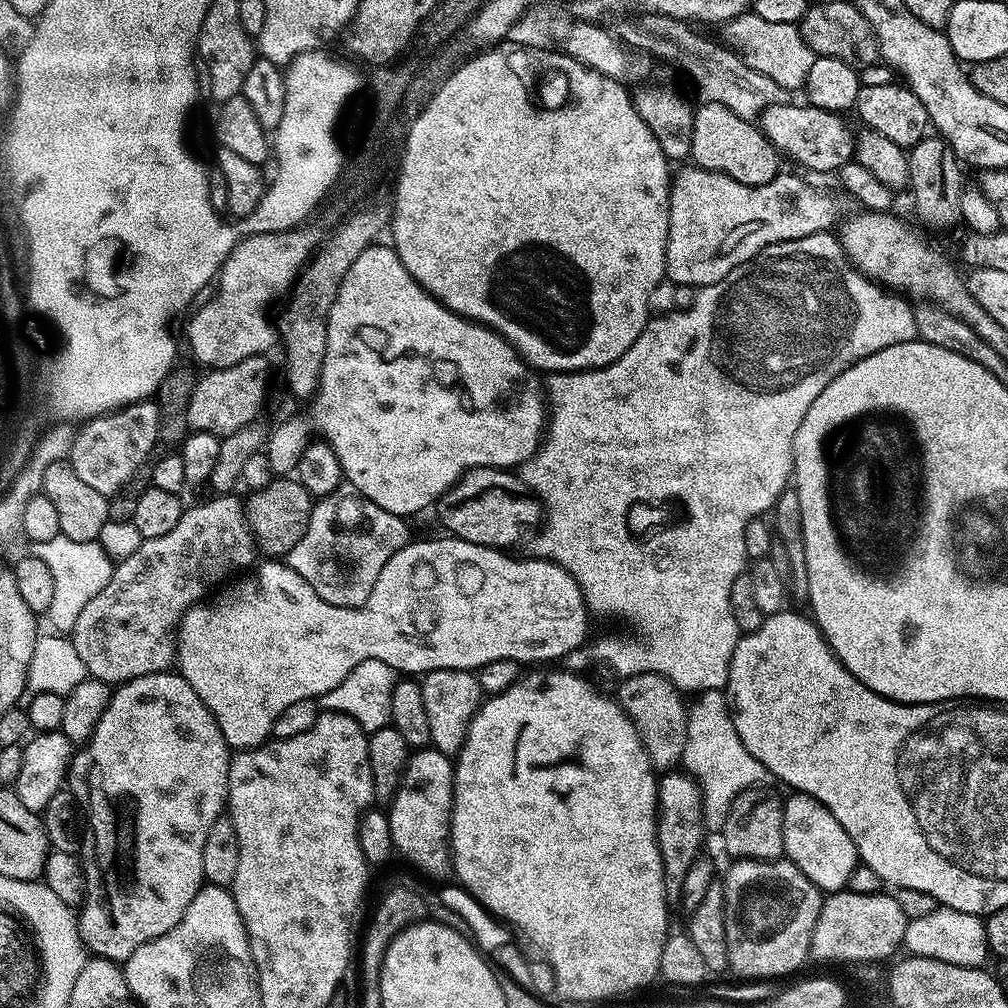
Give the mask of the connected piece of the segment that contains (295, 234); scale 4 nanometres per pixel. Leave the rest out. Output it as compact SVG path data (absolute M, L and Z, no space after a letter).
M296 226L289 232L260 232L257 236L248 236L244 241L233 243L232 253L226 258L220 270L218 283L215 285L216 296L212 296L192 316L188 324L188 348L192 356L205 369L234 366L242 358L254 358L271 353L271 348L278 344L278 328L268 317L268 311L275 300L283 301L291 293L306 265L317 251L316 232L308 226Z

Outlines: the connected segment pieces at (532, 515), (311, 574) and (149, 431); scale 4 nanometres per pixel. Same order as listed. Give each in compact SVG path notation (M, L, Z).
M471 468L457 480L453 488L447 488L434 505L434 513L444 523L443 531L459 540L481 544L487 548L508 550L511 544L520 540L527 528L535 529L542 520L542 505L533 493L529 492L519 475L503 468Z
M341 482L328 496L313 503L306 534L288 552L286 563L301 574L326 602L361 608L382 574L382 566L410 543L405 517L395 516L370 502L352 484Z
M155 399L139 400L107 416L97 416L81 428L84 429L75 433L70 453L74 474L93 490L98 490L98 494L111 498L123 493L137 479L139 472L136 471L149 463L148 455L160 440L160 407Z

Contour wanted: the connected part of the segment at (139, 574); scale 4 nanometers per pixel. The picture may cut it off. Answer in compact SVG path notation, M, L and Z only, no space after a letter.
M216 494L211 498L213 500L205 504L185 507L182 518L178 518L178 526L162 534L162 538L141 540L138 550L113 567L110 582L106 582L102 591L86 602L82 614L78 614L78 622L74 622L70 639L91 679L101 680L109 686L119 686L151 672L171 669L174 664L174 644L170 633L179 625L184 611L201 603L215 584L223 585L231 572L243 573L253 567L252 559L258 556L258 549L248 529L248 521L244 518L241 497L236 497L236 494Z

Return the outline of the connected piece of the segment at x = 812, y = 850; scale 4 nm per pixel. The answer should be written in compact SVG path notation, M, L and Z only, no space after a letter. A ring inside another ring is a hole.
M796 792L784 800L784 856L824 894L847 889L848 880L858 865L850 834L825 804L804 792Z

